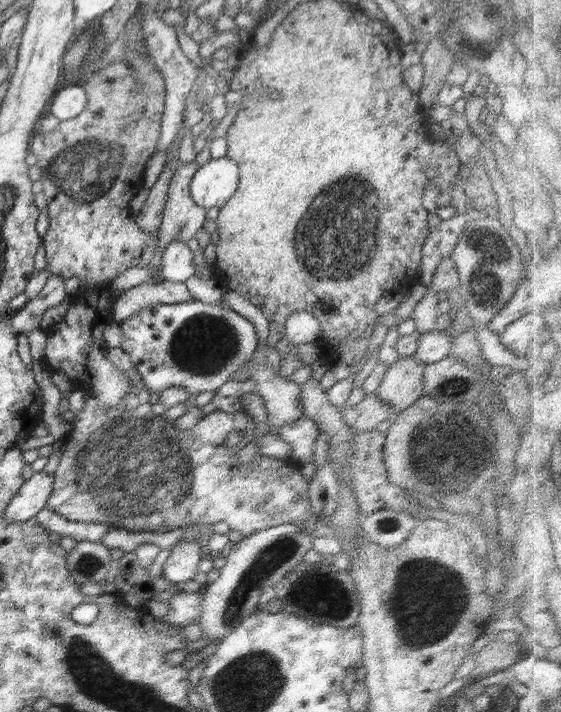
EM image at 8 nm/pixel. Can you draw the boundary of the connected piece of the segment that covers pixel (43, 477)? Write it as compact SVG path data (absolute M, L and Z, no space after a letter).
M34 472L6 505L4 520L26 522L34 516L39 516L41 510L47 506L50 493L54 490L54 480L53 474Z

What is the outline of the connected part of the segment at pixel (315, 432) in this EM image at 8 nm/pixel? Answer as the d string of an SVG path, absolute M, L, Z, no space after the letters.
M300 417L294 423L282 425L274 429L273 433L281 440L290 444L293 450L293 459L303 465L313 462L316 438L322 432L319 425L308 417Z

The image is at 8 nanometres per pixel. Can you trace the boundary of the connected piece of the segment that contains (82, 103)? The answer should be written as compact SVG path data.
M78 84L58 88L48 105L48 112L60 121L70 121L79 116L87 107L87 92Z

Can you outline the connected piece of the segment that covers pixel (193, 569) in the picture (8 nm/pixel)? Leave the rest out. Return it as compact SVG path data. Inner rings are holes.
M196 539L180 541L173 546L171 554L163 564L163 577L174 585L194 580L202 556L202 548Z

